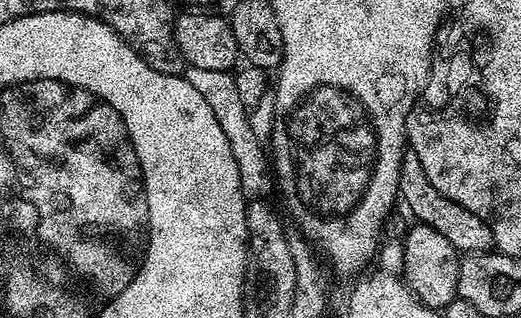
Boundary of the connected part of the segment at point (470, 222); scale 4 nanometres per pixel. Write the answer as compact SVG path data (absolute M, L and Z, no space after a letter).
M410 151L404 152L401 159L399 196L402 204L407 204L408 211L415 216L414 220L418 224L433 227L433 231L445 235L445 239L449 239L449 243L453 243L453 247L458 249L460 254L486 253L494 246L495 240L490 227L480 217L473 215L473 211L465 211L461 203L453 203L453 199L441 195L441 191L437 191L437 187L429 183L417 155Z

